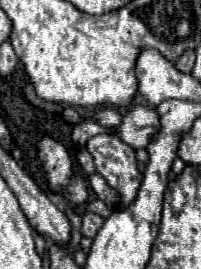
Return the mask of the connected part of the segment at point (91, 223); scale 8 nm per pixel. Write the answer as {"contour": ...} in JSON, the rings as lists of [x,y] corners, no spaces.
{"contour":[[[96,213],[86,215],[86,217],[82,219],[82,235],[94,239],[94,235],[98,233],[98,229],[100,229],[102,223],[104,223],[104,219],[102,219],[100,215],[96,215]]]}

